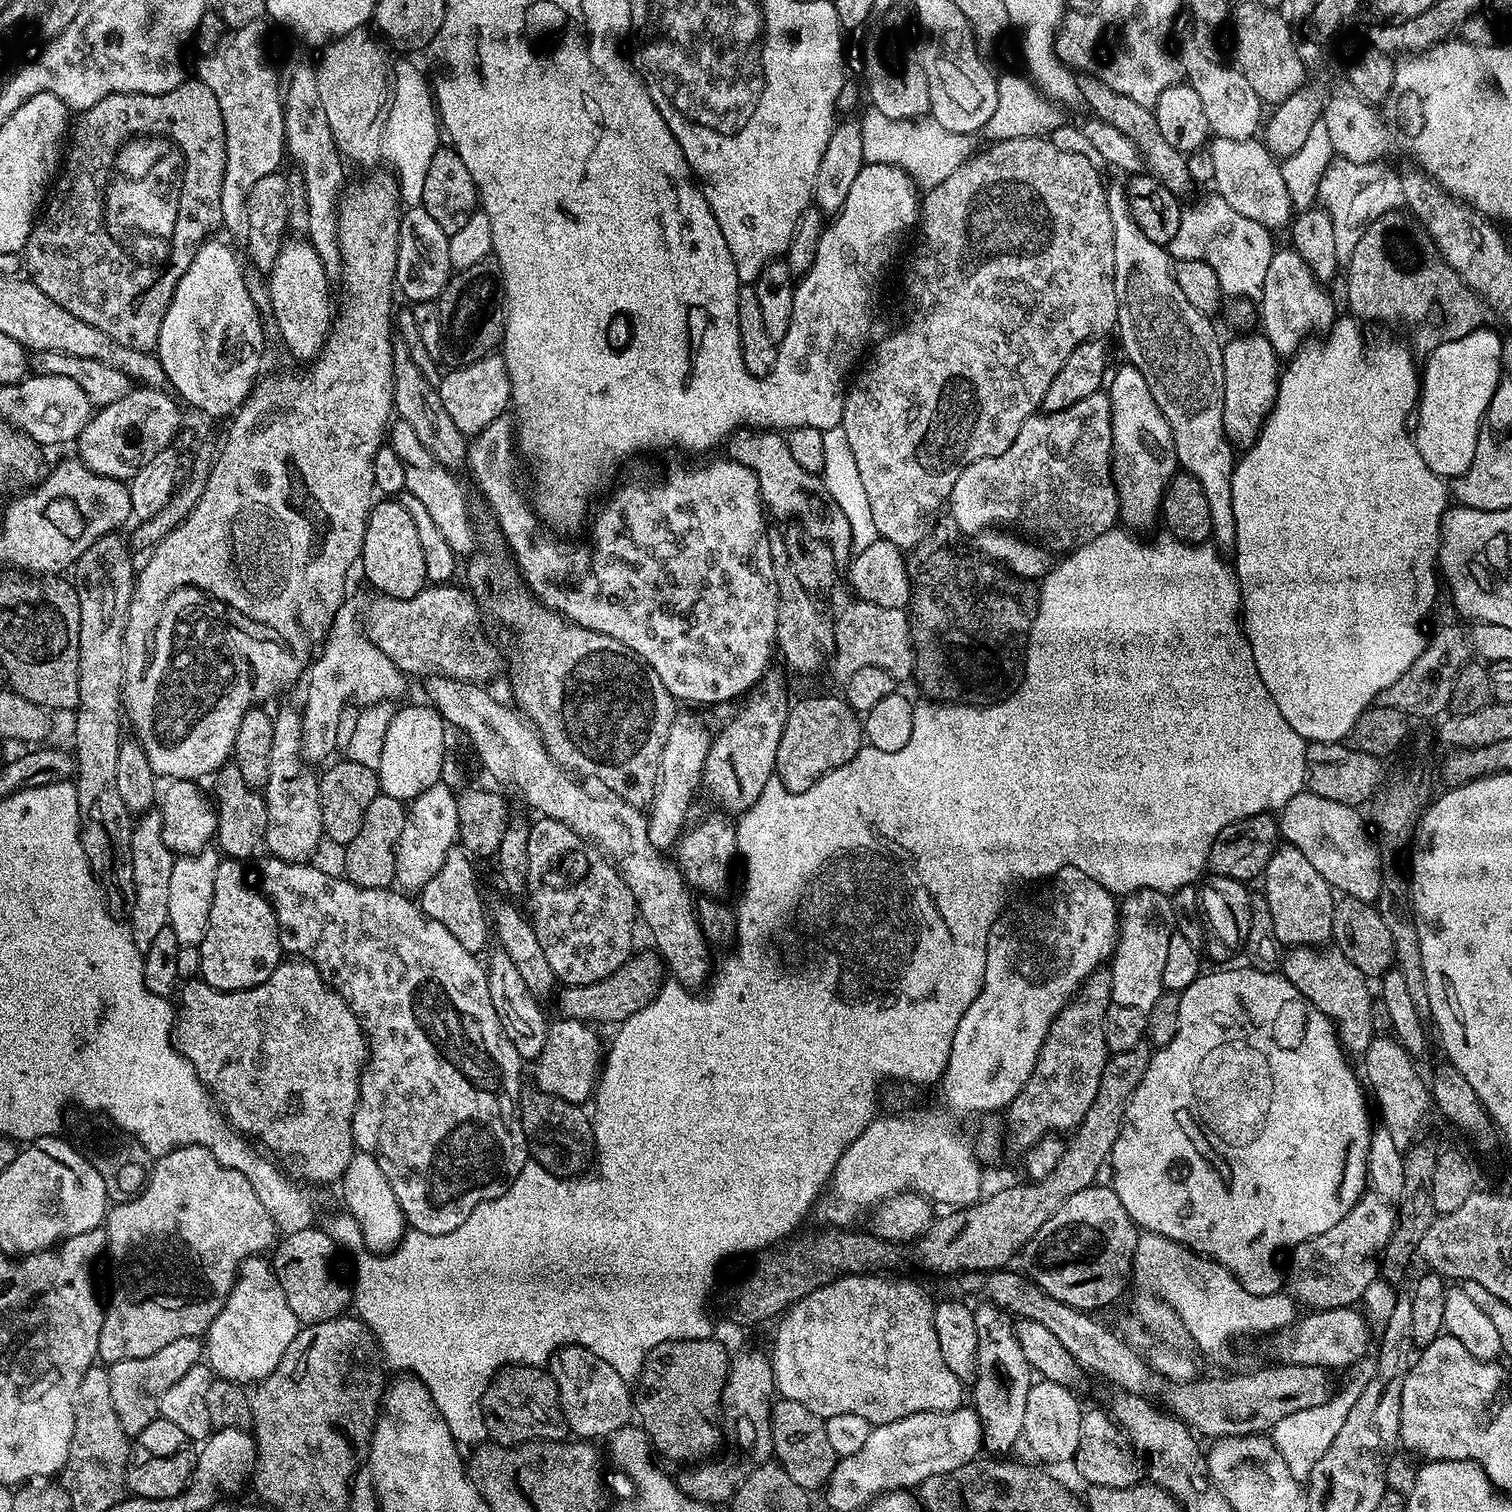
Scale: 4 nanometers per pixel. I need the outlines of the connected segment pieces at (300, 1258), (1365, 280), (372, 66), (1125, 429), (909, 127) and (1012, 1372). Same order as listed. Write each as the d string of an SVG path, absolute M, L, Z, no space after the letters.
M310 1226L306 1230L281 1235L271 1253L272 1269L276 1272L282 1292L286 1294L286 1302L290 1302L290 1310L294 1310L301 1325L326 1322L345 1315L353 1303L354 1296L349 1285L347 1288L336 1277L336 1272L328 1261L332 1247L334 1241L327 1231L322 1232L316 1226Z
M1404 210L1387 212L1370 222L1354 254L1346 261L1346 277L1349 284L1349 309L1353 317L1367 320L1405 320L1408 328L1416 332L1417 349L1436 348L1445 338L1466 335L1474 327L1472 304L1468 301L1470 290L1461 282L1460 275L1442 258L1432 241L1432 235L1420 225L1415 216Z
M357 30L323 45L321 52L324 53L314 64L318 94L322 98L326 122L330 122L330 134L334 134L336 148L349 165L357 164L360 168L372 168L381 163L380 143L394 102L393 57L384 53L385 45L369 32Z
M1127 362L1121 364L1106 384L1112 415L1111 481L1116 486L1119 519L1129 529L1140 530L1136 528L1148 528L1155 520L1157 523L1168 479L1176 475L1178 465L1170 422L1158 410L1142 370Z
M868 110L864 120L859 121L862 130L862 154L869 164L892 164L912 177L917 185L925 189L937 188L954 170L973 155L977 137L963 132L951 132L941 124L886 118L886 114Z
M987 1302L978 1306L973 1311L976 1332L973 1405L979 1414L985 1451L994 1456L1003 1456L1023 1437L1027 1395L1034 1383L1034 1373L1018 1343L1011 1315Z

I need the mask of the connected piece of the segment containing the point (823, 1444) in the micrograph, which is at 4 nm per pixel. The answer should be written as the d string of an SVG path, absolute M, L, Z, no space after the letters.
M780 1398L773 1403L772 1451L780 1467L786 1470L786 1474L790 1474L790 1478L794 1478L794 1482L798 1482L798 1486L802 1486L804 1491L809 1494L815 1493L815 1488L817 1490L823 1489L836 1469L838 1457L834 1446L830 1446L830 1434L828 1433L825 1417L806 1410L806 1406L802 1406L802 1402Z

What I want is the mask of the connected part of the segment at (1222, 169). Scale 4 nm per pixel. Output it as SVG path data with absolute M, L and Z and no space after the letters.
M1218 136L1211 141L1210 151L1214 160L1211 183L1234 210L1269 230L1276 230L1284 223L1285 227L1293 219L1294 207L1282 180L1280 164L1259 139L1231 140Z

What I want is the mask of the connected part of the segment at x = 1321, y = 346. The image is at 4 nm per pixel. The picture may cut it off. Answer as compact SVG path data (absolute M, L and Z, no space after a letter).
M1344 314L1323 338L1300 345L1299 352L1283 365L1276 386L1276 401L1272 403L1268 417L1260 427L1258 438L1250 447L1243 449L1241 456L1244 457L1235 461L1232 470L1232 505L1236 527L1234 575L1236 585L1240 588L1244 637L1250 642L1254 666L1258 666L1258 674L1274 706L1278 706L1282 718L1294 726L1302 739L1314 744L1338 744L1351 737L1354 722L1358 722L1367 708L1373 707L1376 696L1382 694L1382 690L1394 686L1394 682L1398 682L1398 678L1402 678L1402 674L1414 666L1418 654L1422 654L1427 646L1429 637L1426 635L1426 625L1438 595L1436 580L1440 528L1443 526L1444 513L1450 507L1449 485L1443 476L1434 473L1423 462L1410 431L1410 417L1421 393L1418 364L1416 366L1412 361L1413 349L1408 349L1400 340L1380 340L1368 348L1360 327L1362 324L1359 319Z

